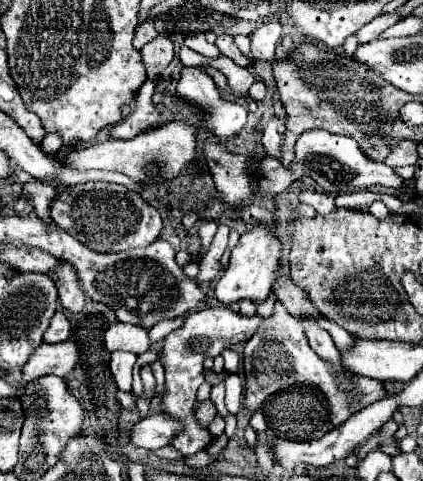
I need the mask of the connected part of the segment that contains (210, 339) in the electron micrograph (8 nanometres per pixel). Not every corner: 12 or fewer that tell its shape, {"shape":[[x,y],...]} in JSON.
{"shape":[[233,307],[185,317],[163,339],[163,411],[185,425],[183,457],[211,443],[193,415],[203,359],[247,341],[263,317]]}

